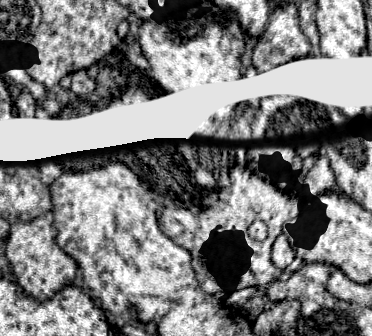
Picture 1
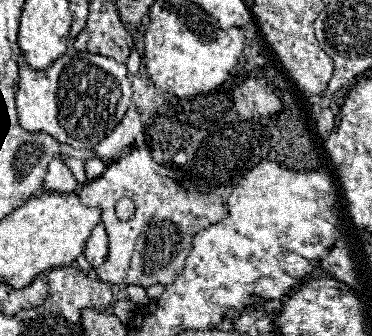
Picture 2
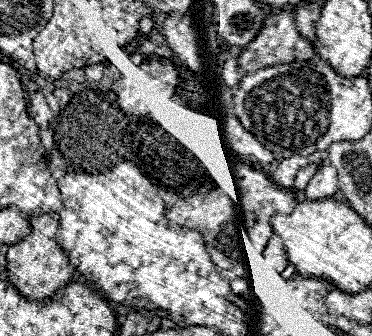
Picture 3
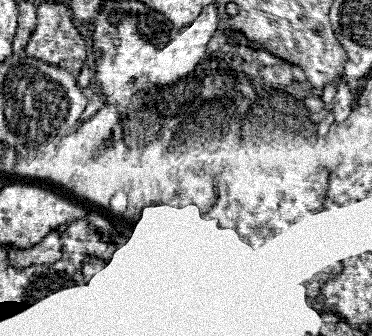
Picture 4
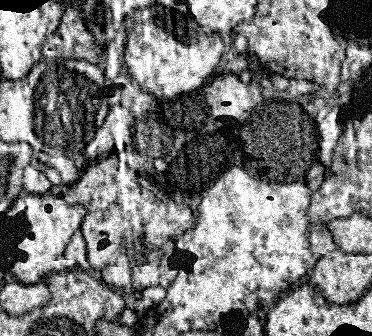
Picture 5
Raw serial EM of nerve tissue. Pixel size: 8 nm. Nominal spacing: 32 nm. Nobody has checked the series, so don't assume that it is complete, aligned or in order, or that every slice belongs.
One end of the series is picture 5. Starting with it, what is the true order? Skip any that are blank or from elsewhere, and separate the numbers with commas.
5, 3, 2, 1, 4

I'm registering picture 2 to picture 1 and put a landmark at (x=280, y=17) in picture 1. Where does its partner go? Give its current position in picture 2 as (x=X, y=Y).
(x=107, y=9)

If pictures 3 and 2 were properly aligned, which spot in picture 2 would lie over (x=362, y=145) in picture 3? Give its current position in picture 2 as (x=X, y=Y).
(x=23, y=139)

